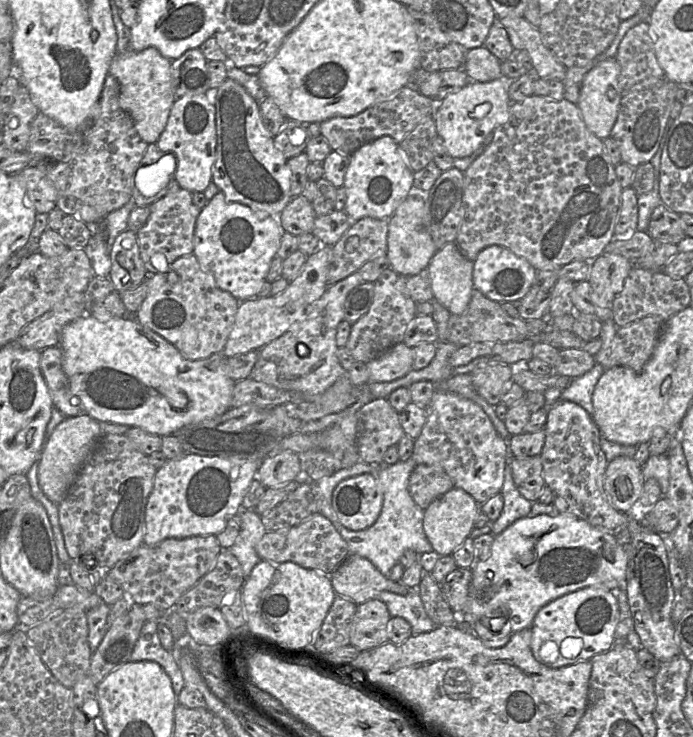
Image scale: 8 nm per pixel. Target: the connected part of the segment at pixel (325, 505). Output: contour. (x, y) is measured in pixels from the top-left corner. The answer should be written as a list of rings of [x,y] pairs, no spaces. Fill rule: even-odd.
[[[413,455],[406,461],[399,460],[393,465],[369,465],[361,460],[354,465],[341,469],[331,476],[322,478],[317,482],[320,492],[319,513],[328,518],[346,541],[350,554],[369,559],[383,574],[388,576],[392,568],[399,563],[406,550],[413,550],[417,554],[433,551],[423,526],[424,511],[412,498],[409,491],[409,481],[412,471],[416,467]],[[364,473],[376,474],[383,493],[383,506],[376,522],[369,528],[353,531],[343,526],[333,509],[332,495],[336,486],[343,480]]]

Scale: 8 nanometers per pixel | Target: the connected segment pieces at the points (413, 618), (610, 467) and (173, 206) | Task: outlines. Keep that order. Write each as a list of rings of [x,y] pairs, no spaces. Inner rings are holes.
[[[411,589],[406,595],[399,595],[390,591],[383,591],[377,597],[382,600],[392,617],[406,619],[413,630],[413,634],[428,633],[438,626],[428,616],[418,589]]]
[[[619,456],[608,462],[604,490],[610,504],[619,512],[627,514],[638,506],[644,482],[642,466],[633,458]]]
[[[171,181],[166,193],[149,206],[146,223],[136,232],[140,257],[148,275],[168,272],[169,266],[180,257],[193,254],[194,232],[199,209],[192,201],[192,193]]]

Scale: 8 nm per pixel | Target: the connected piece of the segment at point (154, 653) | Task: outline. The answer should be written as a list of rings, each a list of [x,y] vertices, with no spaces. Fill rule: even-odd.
[[[145,621],[134,645],[129,661],[150,660],[157,662],[171,679],[173,691],[179,695],[184,684],[182,672],[176,662],[174,651],[164,649],[160,643],[157,628],[160,621]]]

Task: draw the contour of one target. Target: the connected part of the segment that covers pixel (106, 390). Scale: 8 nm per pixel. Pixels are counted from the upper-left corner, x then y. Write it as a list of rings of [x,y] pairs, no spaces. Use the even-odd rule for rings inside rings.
[[[85,315],[69,323],[63,329],[58,346],[63,352],[63,370],[68,377],[72,397],[79,398],[83,414],[91,416],[98,422],[110,422],[126,425],[130,428],[141,428],[153,435],[163,437],[173,434],[186,425],[220,416],[231,408],[233,389],[236,382],[227,373],[227,358],[222,355],[222,352],[200,360],[186,359],[175,346],[157,333],[141,325],[138,321],[130,321],[124,318],[111,318],[107,321],[100,321]]]

